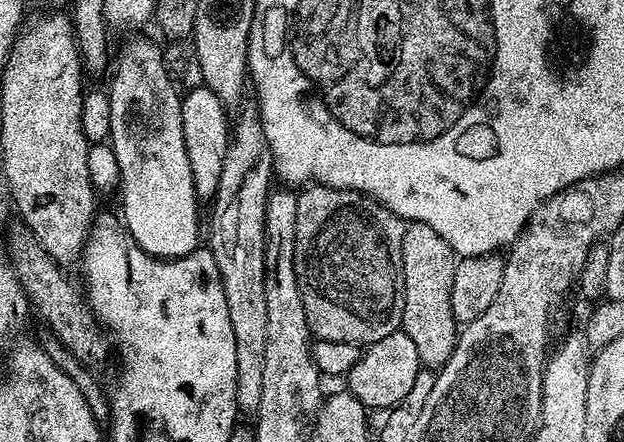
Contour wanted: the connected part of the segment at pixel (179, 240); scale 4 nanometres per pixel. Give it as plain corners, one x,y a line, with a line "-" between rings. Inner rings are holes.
133,35
121,49
113,82
107,88
107,141
113,146
115,160
119,162
121,183
121,213
123,224
135,243
143,251
158,259
182,257
195,248
197,241
197,205
195,183
192,182
191,165
188,162
187,147
183,137
182,94
177,93
165,66
161,49
149,37

